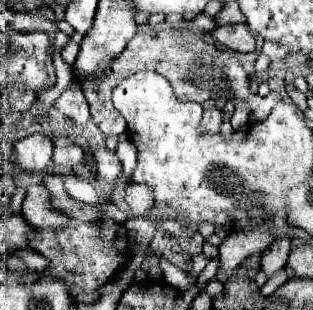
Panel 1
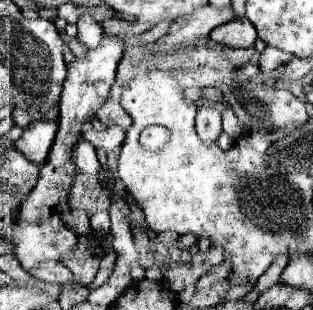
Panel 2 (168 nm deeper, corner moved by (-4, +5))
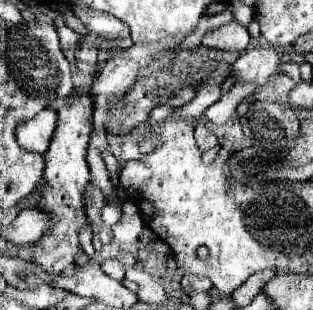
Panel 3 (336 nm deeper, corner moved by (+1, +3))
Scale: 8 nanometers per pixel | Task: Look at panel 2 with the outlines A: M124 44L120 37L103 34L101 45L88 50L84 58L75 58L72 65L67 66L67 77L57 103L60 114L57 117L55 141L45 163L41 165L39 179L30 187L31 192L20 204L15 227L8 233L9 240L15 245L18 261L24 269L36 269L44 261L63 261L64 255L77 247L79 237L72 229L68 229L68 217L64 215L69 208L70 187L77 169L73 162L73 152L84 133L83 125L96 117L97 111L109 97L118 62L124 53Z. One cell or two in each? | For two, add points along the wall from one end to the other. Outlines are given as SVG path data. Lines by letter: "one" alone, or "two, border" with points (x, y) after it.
A: one

